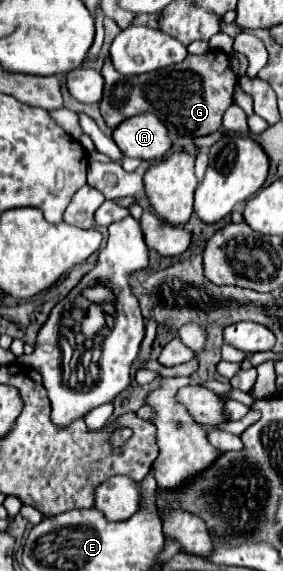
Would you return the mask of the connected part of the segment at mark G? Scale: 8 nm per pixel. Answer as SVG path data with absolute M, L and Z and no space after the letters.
M208 51L204 55L188 55L182 63L168 69L142 75L120 75L110 57L104 59L102 67L104 95L100 101L100 113L110 129L138 113L154 113L172 135L200 137L220 129L224 111L234 103L232 91L236 75L228 67L228 55L220 51Z

